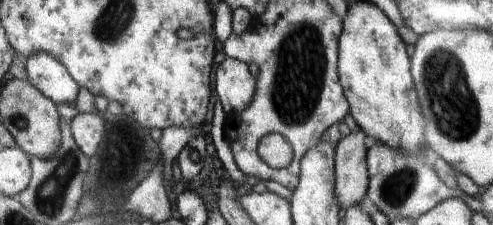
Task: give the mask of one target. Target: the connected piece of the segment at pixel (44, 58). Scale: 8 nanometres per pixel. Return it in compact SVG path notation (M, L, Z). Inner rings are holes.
M42 50L28 56L25 65L32 86L37 87L52 102L57 105L75 104L80 92L79 83L58 58Z

